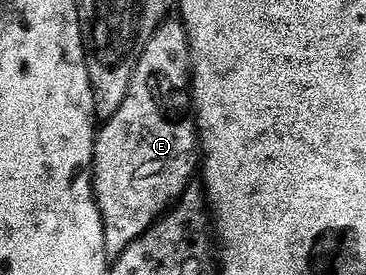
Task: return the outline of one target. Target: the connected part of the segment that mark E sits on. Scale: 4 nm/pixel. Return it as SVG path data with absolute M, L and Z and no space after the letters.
M167 18L156 26L152 38L144 46L140 58L134 67L134 73L128 86L128 94L124 94L124 102L116 109L116 114L112 114L106 120L101 121L94 138L94 201L102 215L102 229L104 230L104 246L111 257L119 256L128 245L144 230L148 230L154 225L155 220L178 199L180 193L191 183L190 175L196 172L196 157L199 155L198 129L194 122L192 111L192 101L190 98L190 39L186 33L186 28L178 18Z

